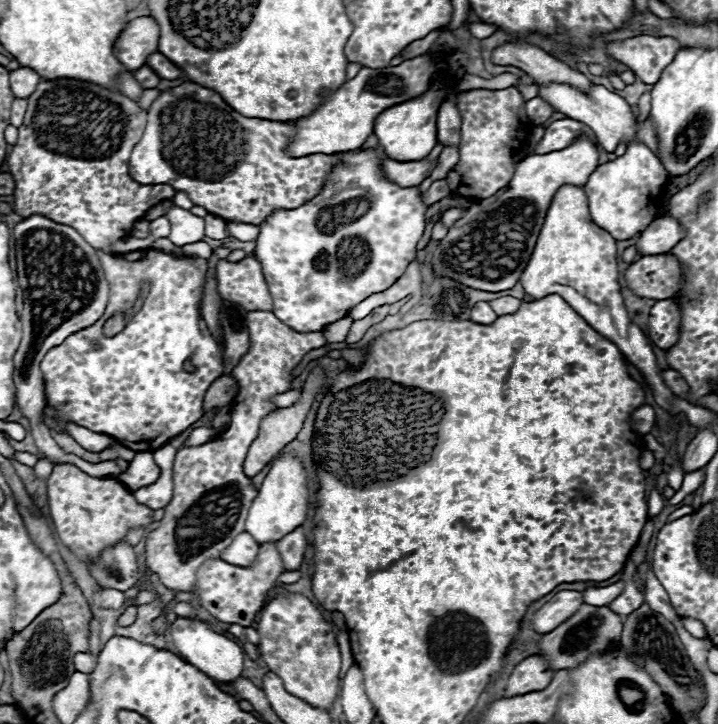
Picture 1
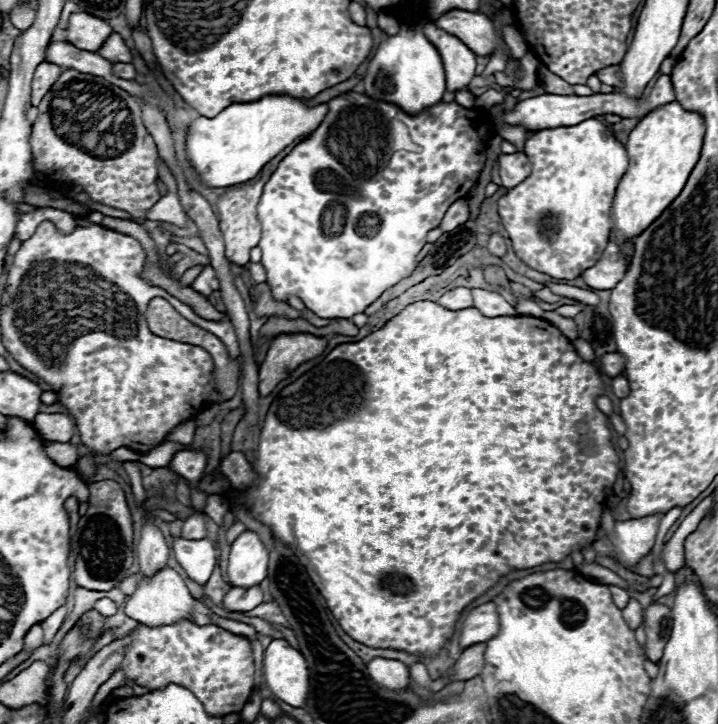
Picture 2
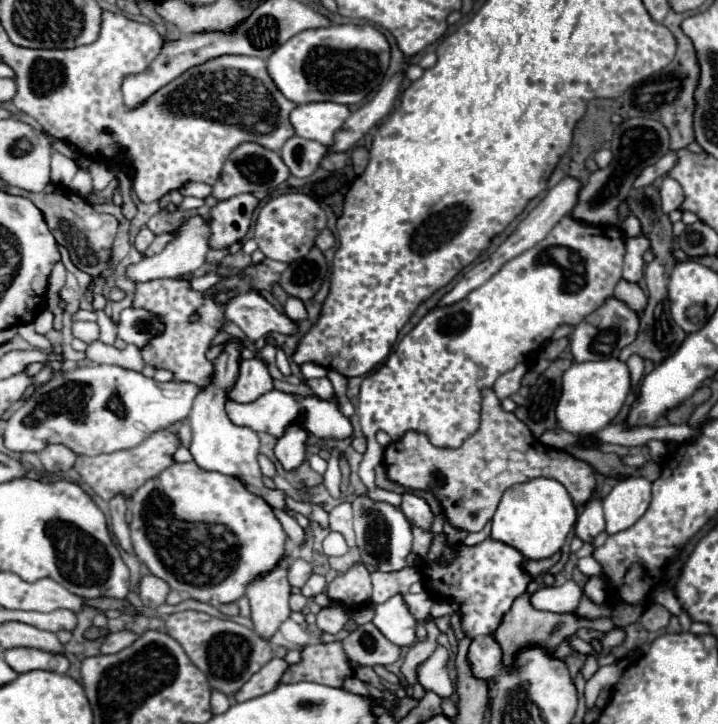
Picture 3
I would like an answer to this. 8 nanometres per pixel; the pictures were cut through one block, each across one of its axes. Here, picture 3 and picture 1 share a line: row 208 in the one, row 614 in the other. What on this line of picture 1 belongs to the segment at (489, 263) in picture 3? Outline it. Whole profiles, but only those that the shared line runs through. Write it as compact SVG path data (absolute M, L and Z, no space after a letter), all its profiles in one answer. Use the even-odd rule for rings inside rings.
M562 590L558 592L552 600L548 600L540 610L534 612L532 616L532 630L546 634L546 630L554 630L558 622L566 622L574 610L582 604L582 594L576 590Z

